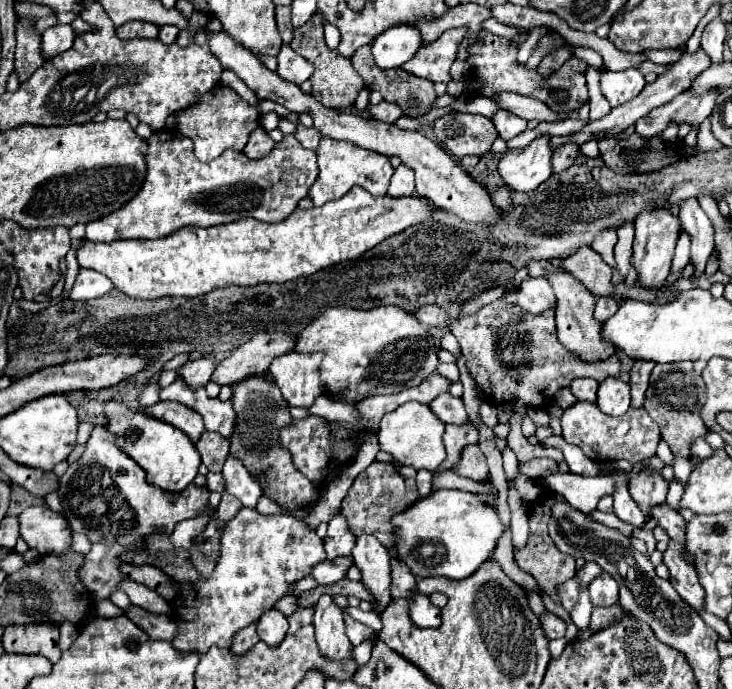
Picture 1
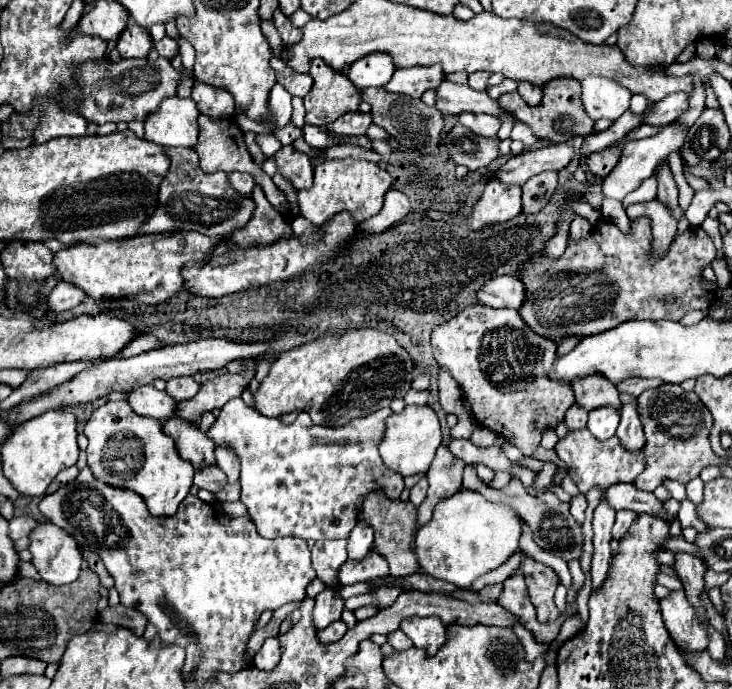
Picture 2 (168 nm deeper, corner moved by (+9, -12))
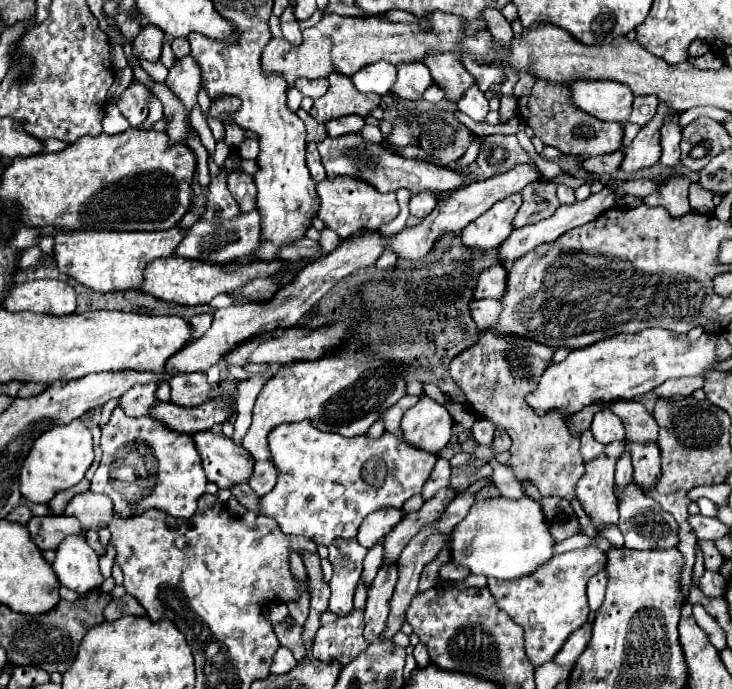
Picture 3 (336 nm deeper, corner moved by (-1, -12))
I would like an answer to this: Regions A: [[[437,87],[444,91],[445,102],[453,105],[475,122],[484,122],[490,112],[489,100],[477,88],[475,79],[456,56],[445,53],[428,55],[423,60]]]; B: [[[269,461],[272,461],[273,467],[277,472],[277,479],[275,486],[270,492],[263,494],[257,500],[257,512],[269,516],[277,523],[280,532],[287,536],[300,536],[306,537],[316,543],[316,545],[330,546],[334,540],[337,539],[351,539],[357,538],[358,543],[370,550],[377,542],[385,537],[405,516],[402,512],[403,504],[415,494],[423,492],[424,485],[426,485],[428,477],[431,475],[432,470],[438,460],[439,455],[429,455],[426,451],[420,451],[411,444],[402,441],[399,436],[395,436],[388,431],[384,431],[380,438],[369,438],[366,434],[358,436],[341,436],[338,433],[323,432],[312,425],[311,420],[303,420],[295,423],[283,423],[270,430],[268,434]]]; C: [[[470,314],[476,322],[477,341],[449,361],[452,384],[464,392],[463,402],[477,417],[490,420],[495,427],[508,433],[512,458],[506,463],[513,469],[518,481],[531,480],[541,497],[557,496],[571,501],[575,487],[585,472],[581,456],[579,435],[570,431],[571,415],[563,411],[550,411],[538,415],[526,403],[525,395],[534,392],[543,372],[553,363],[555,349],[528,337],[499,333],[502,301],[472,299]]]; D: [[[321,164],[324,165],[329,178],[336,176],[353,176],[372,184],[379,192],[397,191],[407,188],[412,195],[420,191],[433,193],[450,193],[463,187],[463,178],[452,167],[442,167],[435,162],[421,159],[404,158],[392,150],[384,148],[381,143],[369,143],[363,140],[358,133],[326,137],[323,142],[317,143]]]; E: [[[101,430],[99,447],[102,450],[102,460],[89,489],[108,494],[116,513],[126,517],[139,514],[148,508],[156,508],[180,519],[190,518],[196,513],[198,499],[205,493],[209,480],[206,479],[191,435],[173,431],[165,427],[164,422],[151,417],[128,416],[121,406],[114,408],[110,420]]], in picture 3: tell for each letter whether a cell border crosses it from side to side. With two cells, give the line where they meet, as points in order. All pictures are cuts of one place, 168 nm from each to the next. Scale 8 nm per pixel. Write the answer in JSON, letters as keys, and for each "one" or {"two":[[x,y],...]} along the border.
{"A":{"two":[[474,82],[459,100],[452,104]]},"B":{"two":[[400,509],[395,507],[375,509],[359,524],[357,537]]},"C":"one","D":"one","E":"one"}

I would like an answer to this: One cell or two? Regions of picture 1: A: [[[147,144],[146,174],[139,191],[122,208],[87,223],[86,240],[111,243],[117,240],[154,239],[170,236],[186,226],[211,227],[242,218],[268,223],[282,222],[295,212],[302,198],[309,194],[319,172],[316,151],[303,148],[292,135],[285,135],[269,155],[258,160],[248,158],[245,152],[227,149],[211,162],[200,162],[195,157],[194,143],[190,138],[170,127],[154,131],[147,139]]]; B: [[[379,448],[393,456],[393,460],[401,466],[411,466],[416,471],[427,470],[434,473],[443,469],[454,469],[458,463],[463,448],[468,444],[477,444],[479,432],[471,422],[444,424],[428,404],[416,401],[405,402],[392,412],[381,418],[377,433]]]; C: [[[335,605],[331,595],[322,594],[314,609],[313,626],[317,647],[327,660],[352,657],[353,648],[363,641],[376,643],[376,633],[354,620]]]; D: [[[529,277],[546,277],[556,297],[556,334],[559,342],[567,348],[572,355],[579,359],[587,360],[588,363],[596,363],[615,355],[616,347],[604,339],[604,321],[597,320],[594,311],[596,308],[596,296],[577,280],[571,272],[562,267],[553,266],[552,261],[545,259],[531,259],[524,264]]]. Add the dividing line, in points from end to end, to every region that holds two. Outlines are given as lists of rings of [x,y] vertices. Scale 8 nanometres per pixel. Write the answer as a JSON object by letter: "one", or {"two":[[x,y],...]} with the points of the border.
{"A":"one","B":{"two":[[446,425],[443,428],[441,437],[445,456],[438,466],[438,470]]},"C":{"two":[[344,615],[343,622],[346,636],[353,647]]},"D":"one"}

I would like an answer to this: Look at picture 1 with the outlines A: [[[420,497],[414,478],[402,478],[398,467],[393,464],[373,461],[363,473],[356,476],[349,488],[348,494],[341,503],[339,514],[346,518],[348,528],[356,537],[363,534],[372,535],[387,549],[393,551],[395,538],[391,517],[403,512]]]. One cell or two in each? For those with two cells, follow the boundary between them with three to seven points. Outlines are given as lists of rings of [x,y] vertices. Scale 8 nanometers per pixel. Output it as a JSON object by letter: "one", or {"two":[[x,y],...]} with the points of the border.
{"A":"one"}

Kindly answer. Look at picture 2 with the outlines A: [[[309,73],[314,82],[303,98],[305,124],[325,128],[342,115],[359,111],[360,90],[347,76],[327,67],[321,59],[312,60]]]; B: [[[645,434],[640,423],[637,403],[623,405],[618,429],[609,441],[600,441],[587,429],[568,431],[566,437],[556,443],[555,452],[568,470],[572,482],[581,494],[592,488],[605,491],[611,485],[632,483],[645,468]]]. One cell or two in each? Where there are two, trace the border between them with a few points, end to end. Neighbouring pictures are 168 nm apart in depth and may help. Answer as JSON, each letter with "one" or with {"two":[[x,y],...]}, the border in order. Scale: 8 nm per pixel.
{"A":"one","B":{"two":[[615,435],[626,449],[630,451],[643,449]]}}

